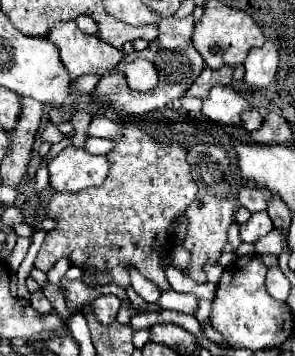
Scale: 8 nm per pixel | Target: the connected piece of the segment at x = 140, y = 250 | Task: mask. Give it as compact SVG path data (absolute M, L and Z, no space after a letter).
M136 122L120 124L120 128L124 130L124 138L116 140L116 148L108 154L110 172L104 184L80 192L56 192L48 200L46 216L56 220L56 228L46 234L46 240L34 262L34 268L48 272L58 258L68 256L74 262L74 266L86 272L100 272L100 270L110 272L114 282L126 288L130 284L130 278L124 262L132 262L138 268L138 272L142 272L148 280L154 280L162 290L170 290L170 284L162 268L162 258L166 256L162 244L172 242L170 228L178 220L178 216L186 212L188 204L196 198L198 188L196 182L192 180L190 166L186 162L186 150L182 146L174 142L168 144L154 142L150 134L146 134Z

